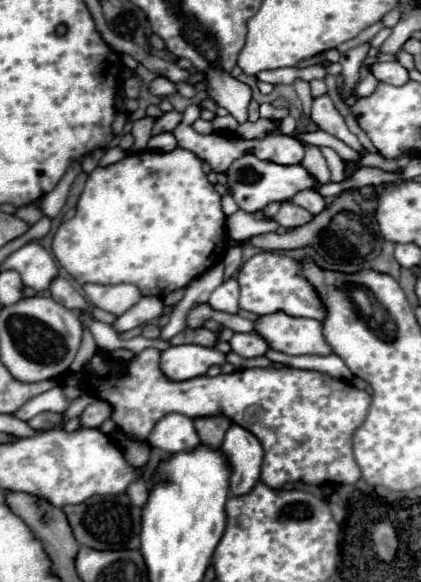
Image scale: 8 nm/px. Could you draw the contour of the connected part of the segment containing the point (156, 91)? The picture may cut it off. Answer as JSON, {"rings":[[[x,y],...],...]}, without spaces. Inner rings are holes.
{"rings":[[[156,77],[152,81],[152,95],[158,95],[158,97],[168,97],[168,95],[174,95],[178,89],[176,89],[176,83],[172,83],[170,79],[166,77]]]}

